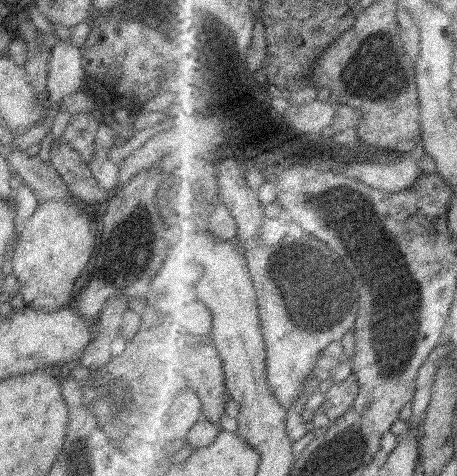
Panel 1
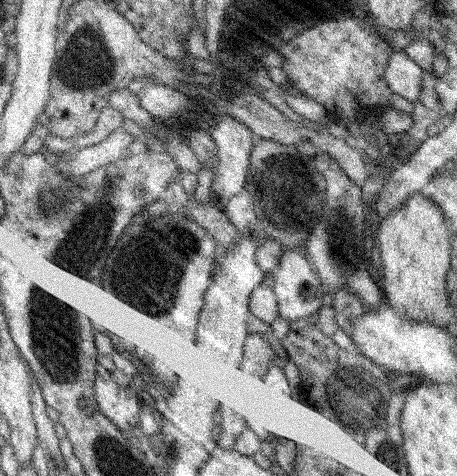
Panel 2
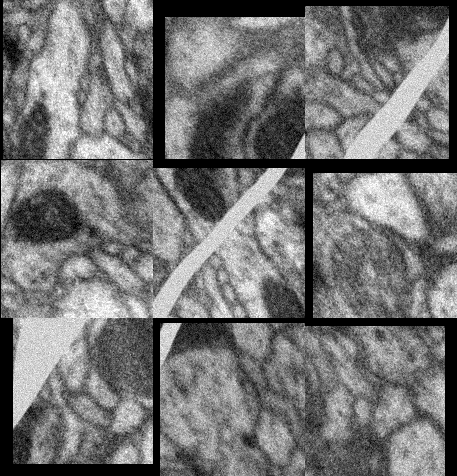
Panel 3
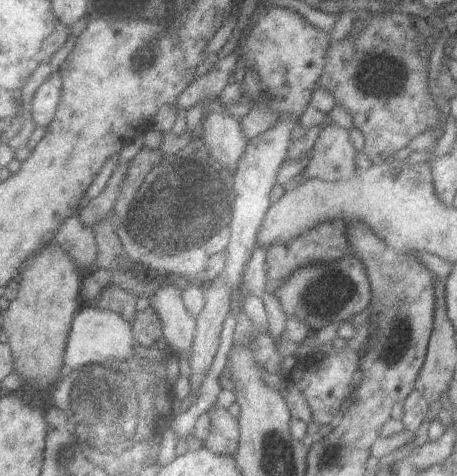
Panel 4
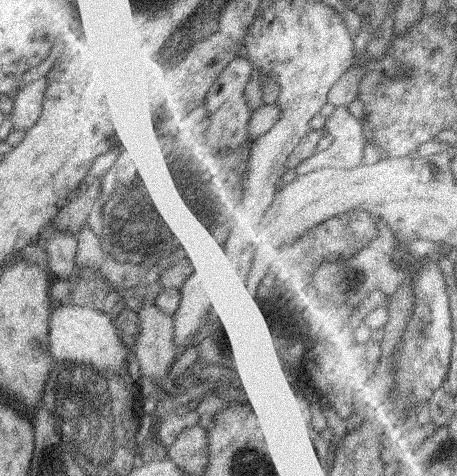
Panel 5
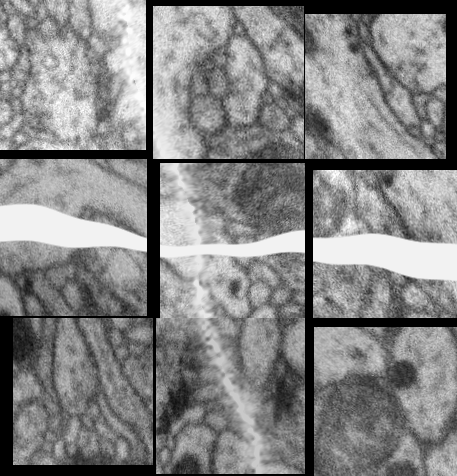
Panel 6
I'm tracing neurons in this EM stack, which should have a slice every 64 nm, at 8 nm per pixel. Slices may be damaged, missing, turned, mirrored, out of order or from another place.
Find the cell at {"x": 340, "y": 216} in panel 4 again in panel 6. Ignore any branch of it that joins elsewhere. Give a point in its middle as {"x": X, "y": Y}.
{"x": 48, "y": 184}

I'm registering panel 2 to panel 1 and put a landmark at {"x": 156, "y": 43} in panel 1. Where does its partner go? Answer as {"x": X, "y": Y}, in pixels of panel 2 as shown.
{"x": 308, "y": 45}

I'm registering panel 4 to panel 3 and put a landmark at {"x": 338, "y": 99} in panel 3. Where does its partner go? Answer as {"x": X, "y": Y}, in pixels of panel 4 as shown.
{"x": 252, "y": 103}

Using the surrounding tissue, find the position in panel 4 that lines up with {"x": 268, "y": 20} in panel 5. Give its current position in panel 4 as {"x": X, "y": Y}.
{"x": 241, "y": 25}

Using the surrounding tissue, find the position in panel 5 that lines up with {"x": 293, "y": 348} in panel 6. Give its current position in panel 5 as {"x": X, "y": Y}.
{"x": 124, "y": 358}

